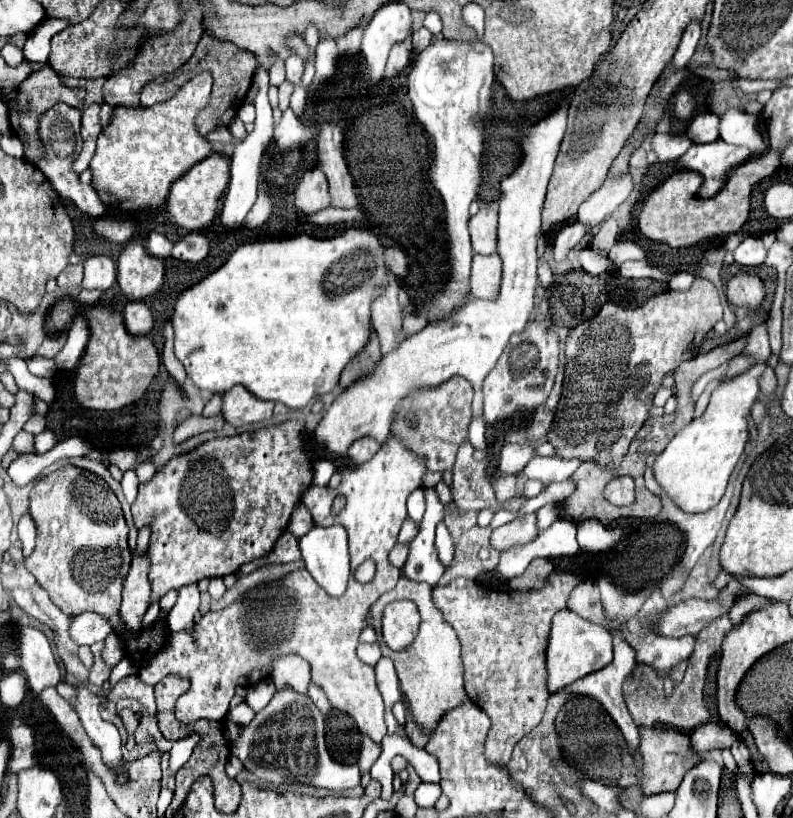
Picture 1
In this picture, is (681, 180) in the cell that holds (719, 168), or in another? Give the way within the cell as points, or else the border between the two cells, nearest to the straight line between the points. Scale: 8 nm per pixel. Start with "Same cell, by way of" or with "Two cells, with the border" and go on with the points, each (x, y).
Two cells, with the border (684, 169), (695, 171), (696, 173), (699, 173), (699, 176), (702, 176), (703, 183), (700, 187), (701, 195)

